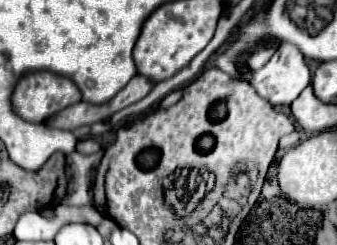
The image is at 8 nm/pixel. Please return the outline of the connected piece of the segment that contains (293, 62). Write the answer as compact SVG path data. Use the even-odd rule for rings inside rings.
M281 41L271 61L255 71L251 85L273 105L291 105L311 83L311 71L303 53L287 41Z

